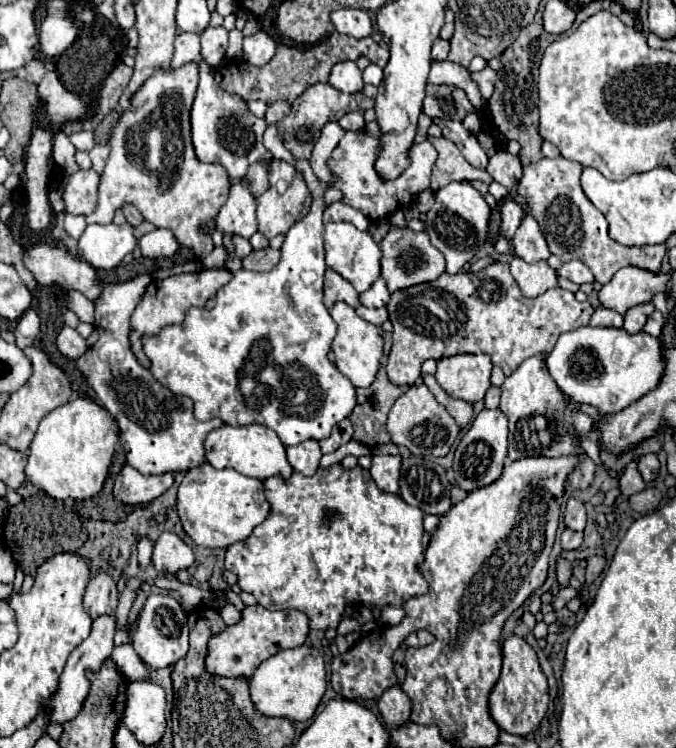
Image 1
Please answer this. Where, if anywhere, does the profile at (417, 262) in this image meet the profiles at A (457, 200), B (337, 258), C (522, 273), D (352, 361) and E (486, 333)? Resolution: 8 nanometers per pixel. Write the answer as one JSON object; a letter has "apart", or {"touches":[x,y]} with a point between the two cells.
{"A":{"touches":[436,248]},"B":{"touches":[380,259]},"C":"apart","D":"apart","E":{"touches":[419,283]}}

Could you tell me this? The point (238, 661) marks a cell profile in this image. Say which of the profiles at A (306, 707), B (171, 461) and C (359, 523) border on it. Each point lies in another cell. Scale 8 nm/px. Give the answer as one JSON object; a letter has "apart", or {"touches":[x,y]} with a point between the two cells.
{"A":{"touches":[273,655]},"B":"apart","C":{"touches":[287,609]}}

